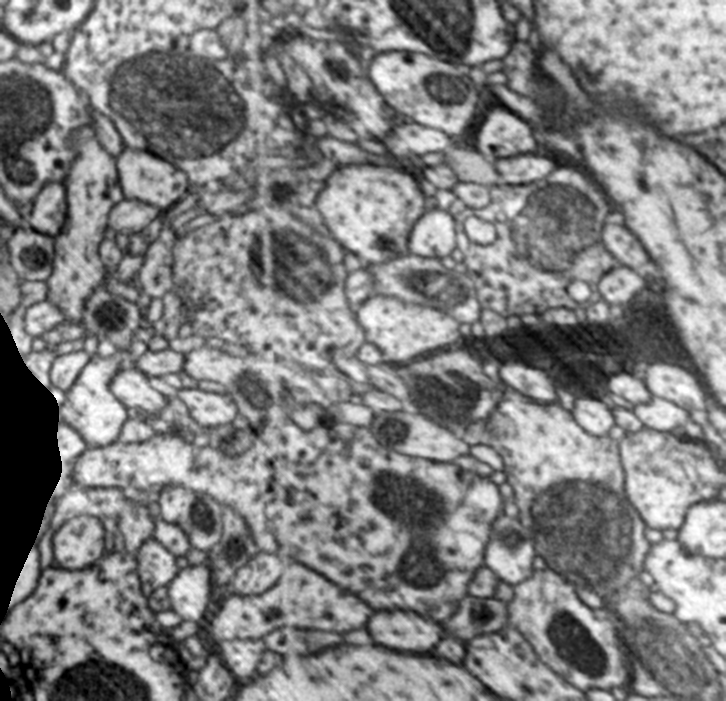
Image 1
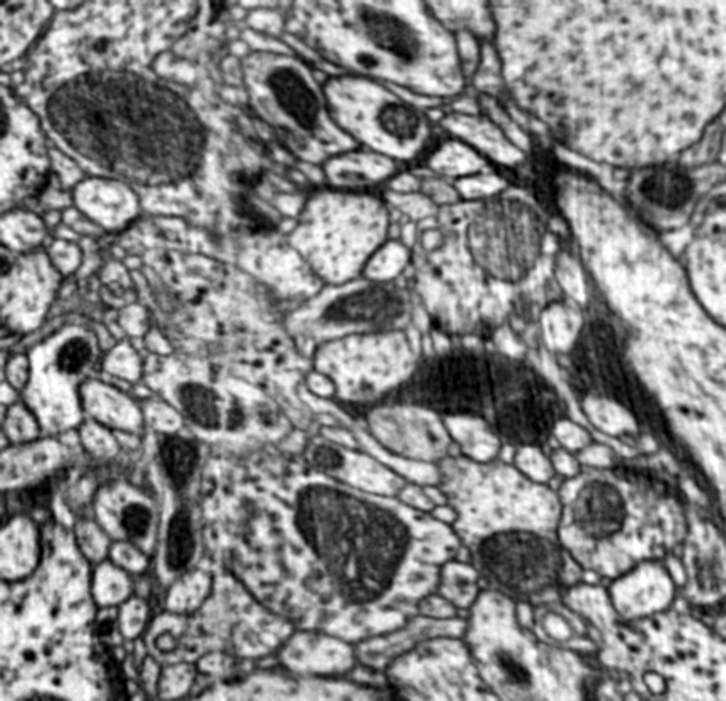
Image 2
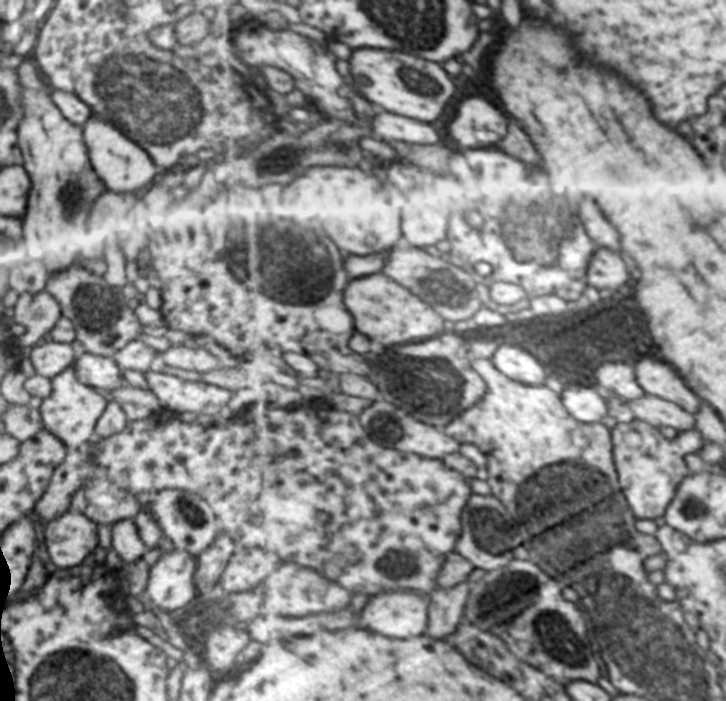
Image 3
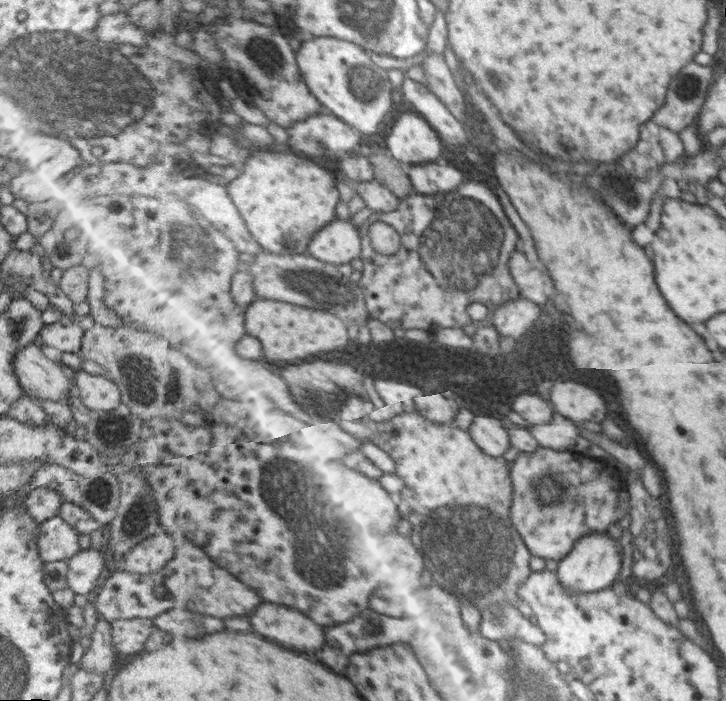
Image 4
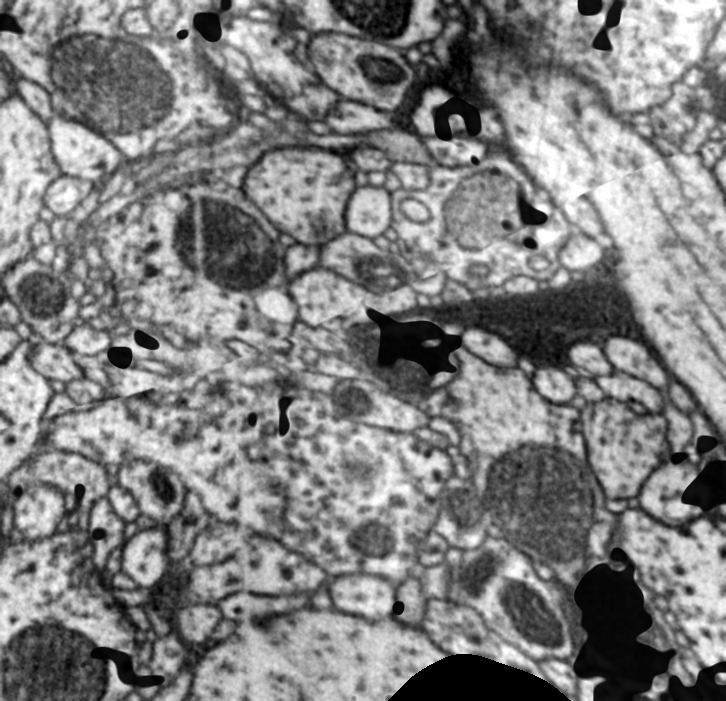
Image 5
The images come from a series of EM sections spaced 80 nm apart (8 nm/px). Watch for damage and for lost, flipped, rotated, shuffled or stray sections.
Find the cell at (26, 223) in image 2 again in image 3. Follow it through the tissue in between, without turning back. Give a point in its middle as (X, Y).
(9, 187)

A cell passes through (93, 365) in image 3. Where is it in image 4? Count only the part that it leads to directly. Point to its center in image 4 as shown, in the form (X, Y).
(40, 379)

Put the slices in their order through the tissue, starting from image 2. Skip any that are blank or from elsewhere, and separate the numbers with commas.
2, 4, 1, 5, 3

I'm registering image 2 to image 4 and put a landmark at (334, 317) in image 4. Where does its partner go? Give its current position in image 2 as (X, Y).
(400, 337)

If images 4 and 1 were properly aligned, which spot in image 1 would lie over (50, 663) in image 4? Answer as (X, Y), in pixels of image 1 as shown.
(168, 691)

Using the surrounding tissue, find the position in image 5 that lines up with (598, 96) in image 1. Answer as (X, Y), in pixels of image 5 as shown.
(532, 77)

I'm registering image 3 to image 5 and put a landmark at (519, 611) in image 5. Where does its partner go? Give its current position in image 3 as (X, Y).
(547, 632)

